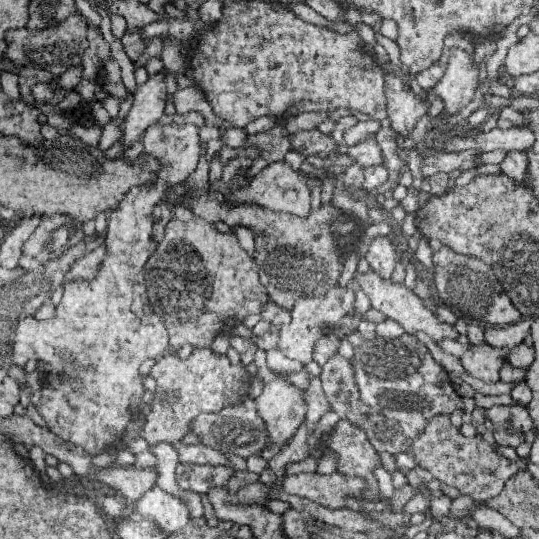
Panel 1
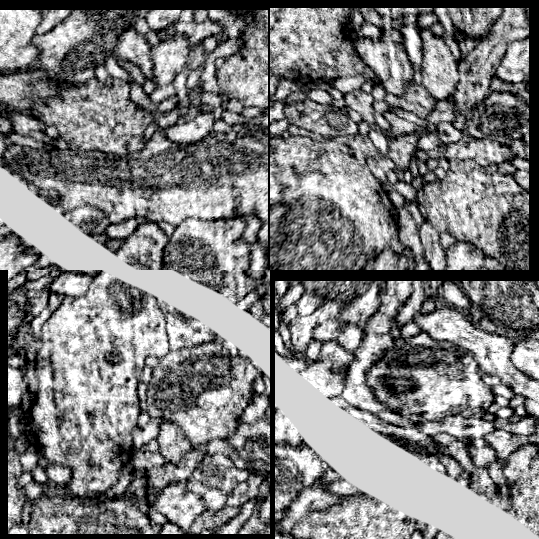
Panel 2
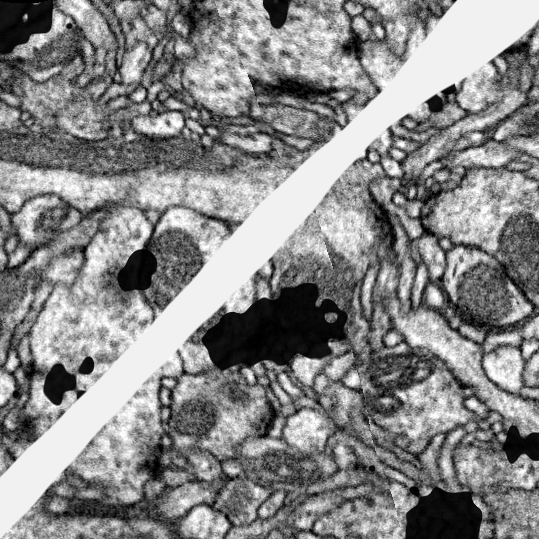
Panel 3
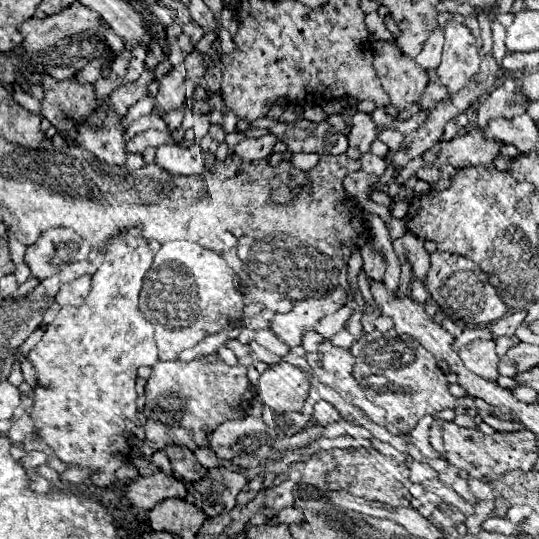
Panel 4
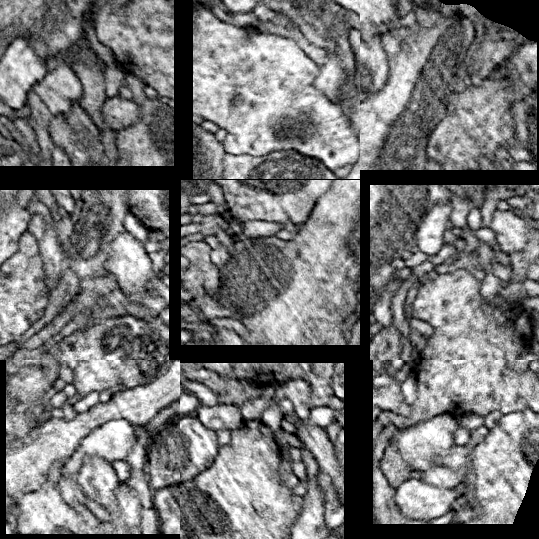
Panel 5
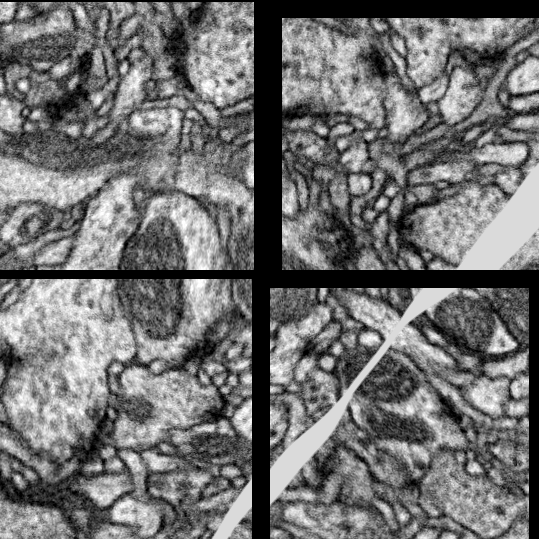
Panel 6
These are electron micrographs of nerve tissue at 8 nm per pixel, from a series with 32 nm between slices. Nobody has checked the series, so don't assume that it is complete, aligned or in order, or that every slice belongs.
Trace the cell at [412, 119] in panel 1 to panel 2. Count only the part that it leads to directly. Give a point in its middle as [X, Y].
[390, 63]

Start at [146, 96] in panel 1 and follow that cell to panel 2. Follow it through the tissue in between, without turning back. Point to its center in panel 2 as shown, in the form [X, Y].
[171, 55]

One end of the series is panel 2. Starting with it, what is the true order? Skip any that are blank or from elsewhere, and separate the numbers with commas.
2, 5, 3, 4, 6, 1

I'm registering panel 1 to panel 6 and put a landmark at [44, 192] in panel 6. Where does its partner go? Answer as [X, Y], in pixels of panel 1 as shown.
[67, 200]

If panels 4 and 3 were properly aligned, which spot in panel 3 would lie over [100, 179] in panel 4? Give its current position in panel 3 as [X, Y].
[82, 153]

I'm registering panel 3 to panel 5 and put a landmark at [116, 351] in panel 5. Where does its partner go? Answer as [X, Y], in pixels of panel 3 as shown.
[395, 394]

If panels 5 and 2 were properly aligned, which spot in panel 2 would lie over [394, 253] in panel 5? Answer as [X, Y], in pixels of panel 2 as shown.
[223, 147]

